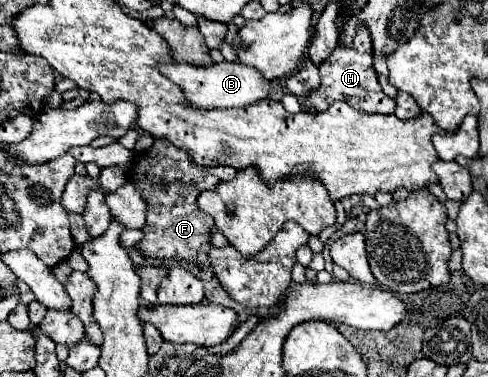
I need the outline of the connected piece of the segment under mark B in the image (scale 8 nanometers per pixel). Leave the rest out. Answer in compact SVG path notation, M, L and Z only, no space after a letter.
M168 62L156 64L156 68L174 84L178 84L184 92L188 106L198 110L212 110L212 108L240 108L264 100L270 92L270 82L262 78L262 74L250 66L238 62L220 62L210 66L190 66L184 62Z

